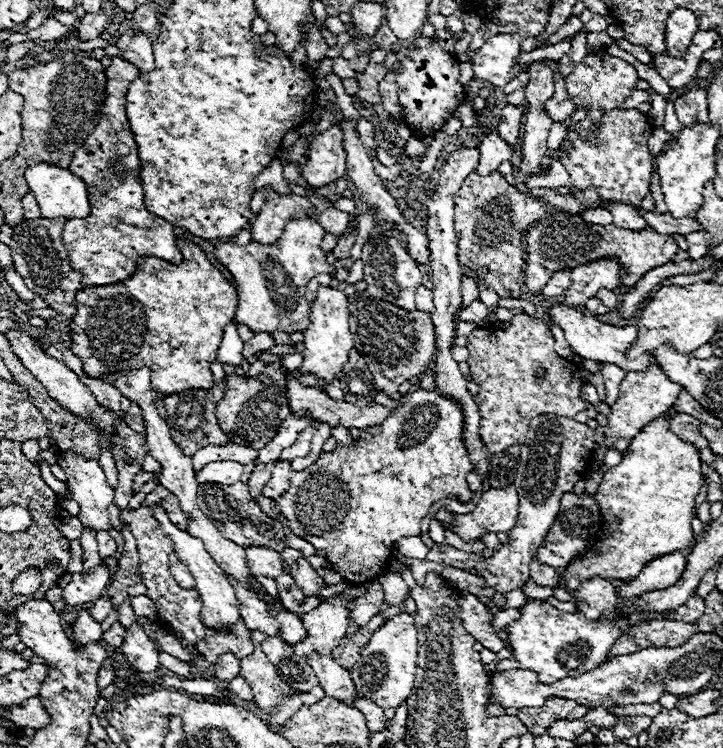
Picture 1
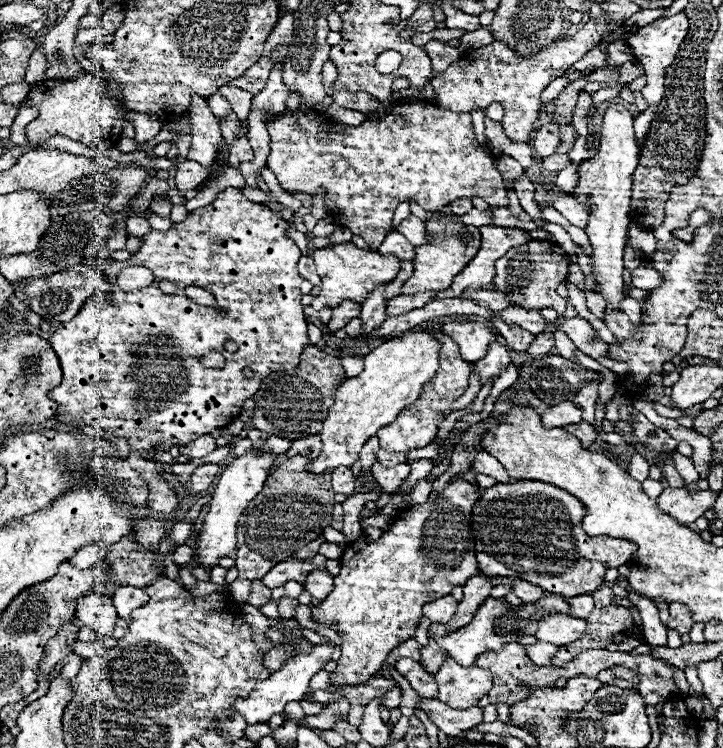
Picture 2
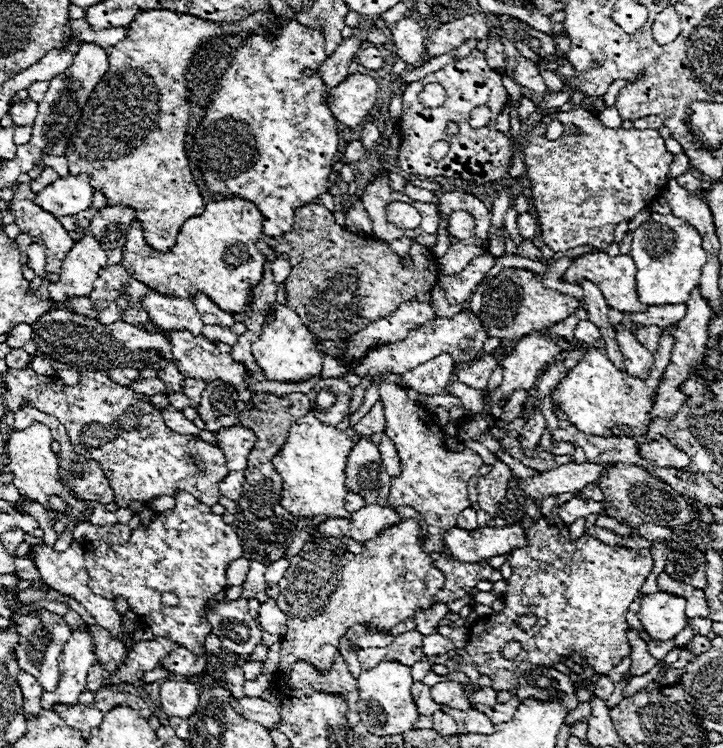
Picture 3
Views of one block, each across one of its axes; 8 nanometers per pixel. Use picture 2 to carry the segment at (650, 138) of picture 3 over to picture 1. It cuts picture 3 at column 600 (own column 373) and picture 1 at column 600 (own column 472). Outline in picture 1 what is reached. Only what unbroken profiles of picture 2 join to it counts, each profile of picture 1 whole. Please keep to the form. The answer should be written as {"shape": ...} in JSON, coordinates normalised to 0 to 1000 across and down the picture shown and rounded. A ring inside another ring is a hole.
{"shape":[[[846,147],[835,152],[833,171],[824,179],[830,195],[813,195],[808,187],[819,174],[805,174],[802,184],[791,190],[791,203],[775,209],[775,217],[783,222],[791,243],[802,254],[824,251],[827,262],[846,270],[874,270],[888,273],[891,262],[899,259],[899,233],[902,233],[902,209],[896,201],[896,184],[902,182],[902,168],[893,155],[882,147]]]}

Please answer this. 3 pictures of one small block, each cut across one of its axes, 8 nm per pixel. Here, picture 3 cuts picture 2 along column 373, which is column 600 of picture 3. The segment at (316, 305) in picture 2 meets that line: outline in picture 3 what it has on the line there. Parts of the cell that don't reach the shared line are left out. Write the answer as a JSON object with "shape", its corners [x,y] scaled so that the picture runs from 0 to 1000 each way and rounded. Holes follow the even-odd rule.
{"shape":[[[822,337],[822,340],[797,342],[797,345],[791,345],[791,353],[780,364],[777,374],[788,377],[788,380],[802,380],[808,374],[822,377],[830,385],[830,390],[835,393],[838,406],[844,412],[858,414],[858,417],[888,417],[891,412],[896,412],[896,409],[891,409],[882,401],[882,390],[880,390],[880,356],[877,356],[877,348],[869,340],[841,342],[838,337]]]}

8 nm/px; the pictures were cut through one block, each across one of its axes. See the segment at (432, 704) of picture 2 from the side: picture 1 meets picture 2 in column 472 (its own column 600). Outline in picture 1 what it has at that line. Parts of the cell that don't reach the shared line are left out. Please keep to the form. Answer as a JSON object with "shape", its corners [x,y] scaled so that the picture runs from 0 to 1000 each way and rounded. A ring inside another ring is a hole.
{"shape":[[[819,947],[813,955],[805,957],[805,963],[816,971],[830,971],[830,973],[846,973],[852,968],[852,957],[846,957],[838,947]]]}

